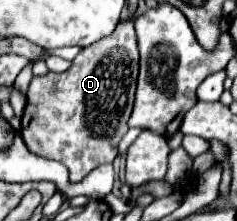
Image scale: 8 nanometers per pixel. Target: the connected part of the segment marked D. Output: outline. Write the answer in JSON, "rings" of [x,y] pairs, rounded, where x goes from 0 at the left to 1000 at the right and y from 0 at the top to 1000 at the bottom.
{"rings":[[[519,86],[460,167],[426,176],[418,195],[392,195],[384,213],[342,222],[283,321],[139,348],[114,403],[114,484],[89,529],[89,620],[114,674],[165,710],[266,738],[291,765],[300,828],[342,819],[367,783],[384,783],[401,756],[435,738],[477,738],[477,719],[494,710],[494,656],[544,584],[536,538],[561,502],[578,321],[586,231],[561,95]]]}

